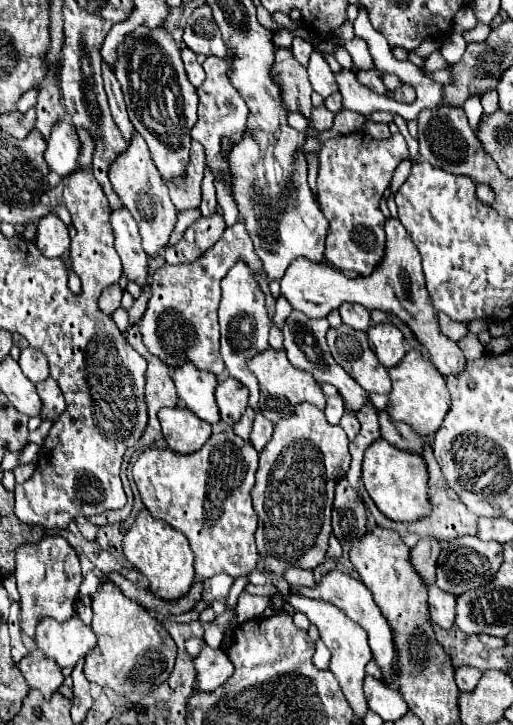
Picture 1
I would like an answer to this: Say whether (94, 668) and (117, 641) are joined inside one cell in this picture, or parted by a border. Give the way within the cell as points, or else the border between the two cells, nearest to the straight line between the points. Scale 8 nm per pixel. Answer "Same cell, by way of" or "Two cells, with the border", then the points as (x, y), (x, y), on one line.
Same cell, by way of (98, 676)

